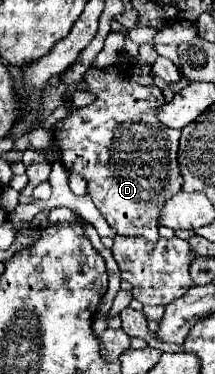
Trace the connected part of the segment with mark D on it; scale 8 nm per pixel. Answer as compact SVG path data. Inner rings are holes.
M119 56L117 64L107 70L89 68L85 74L85 82L89 92L97 94L97 100L85 108L73 110L67 118L55 124L55 146L61 154L61 162L69 172L79 172L89 182L89 196L93 204L99 208L109 226L121 236L143 236L149 242L159 238L157 234L157 214L161 214L161 206L173 194L181 190L181 170L177 166L177 150L181 130L171 130L161 126L157 118L157 110L165 104L163 92L157 86L141 86L129 82L129 60Z

